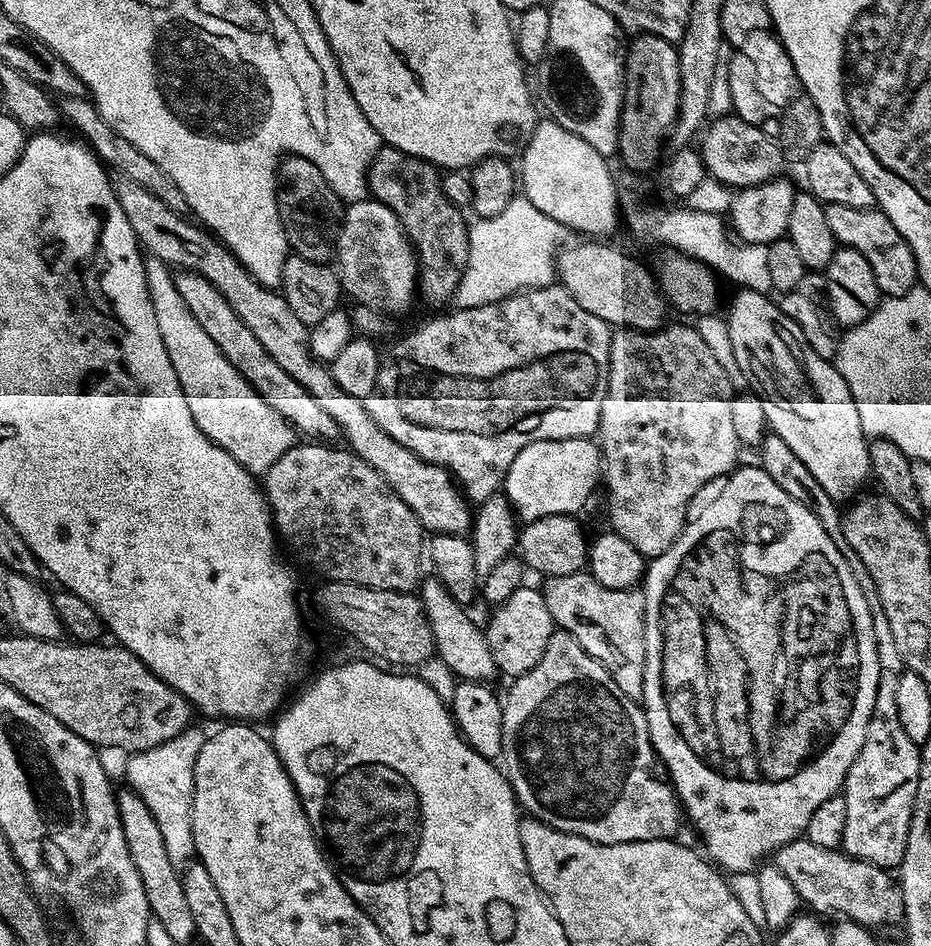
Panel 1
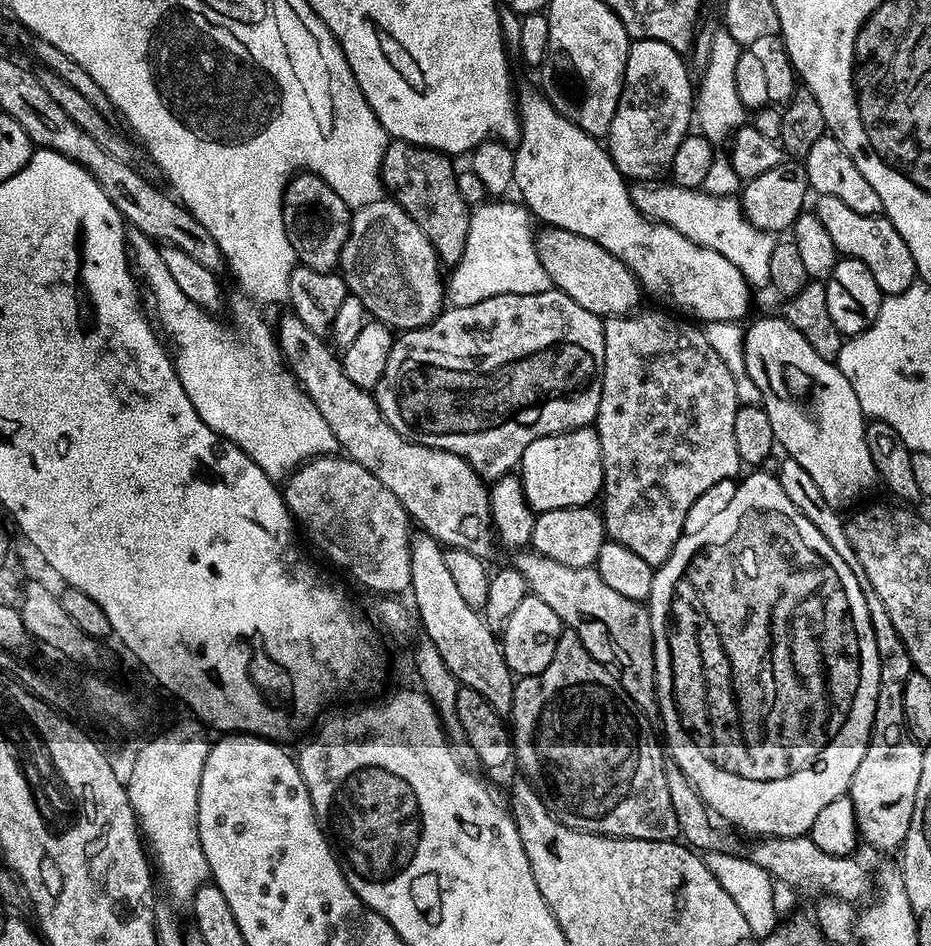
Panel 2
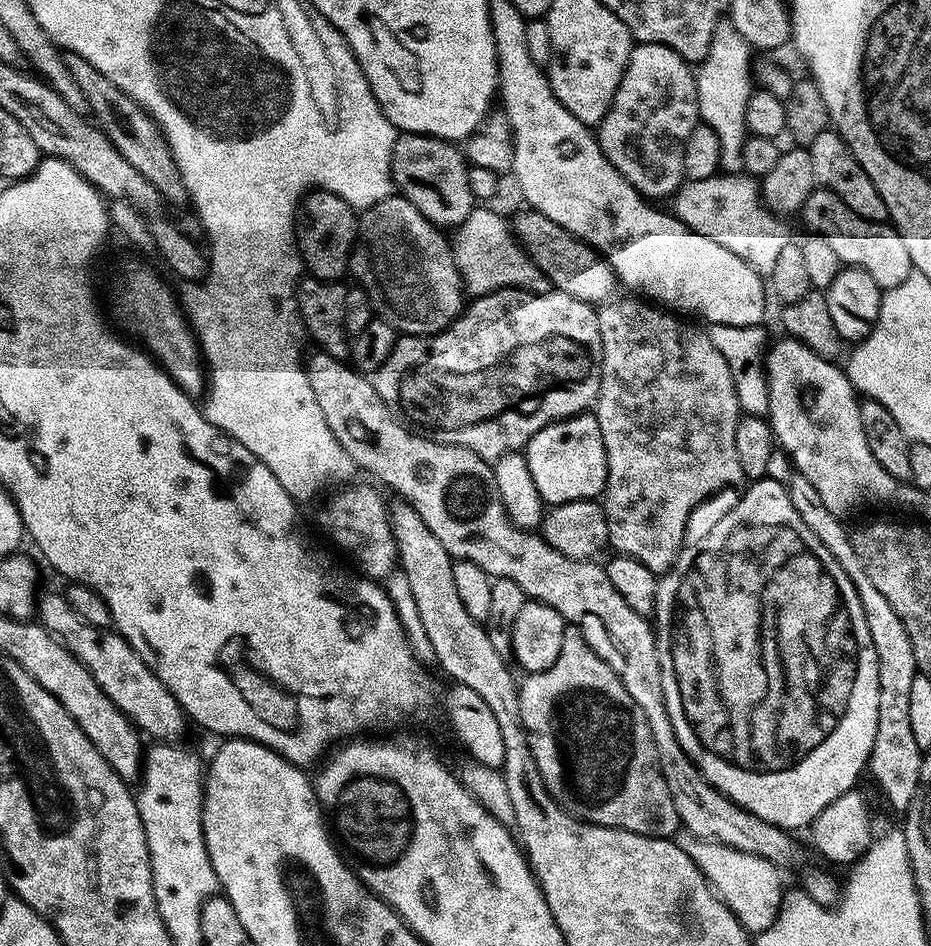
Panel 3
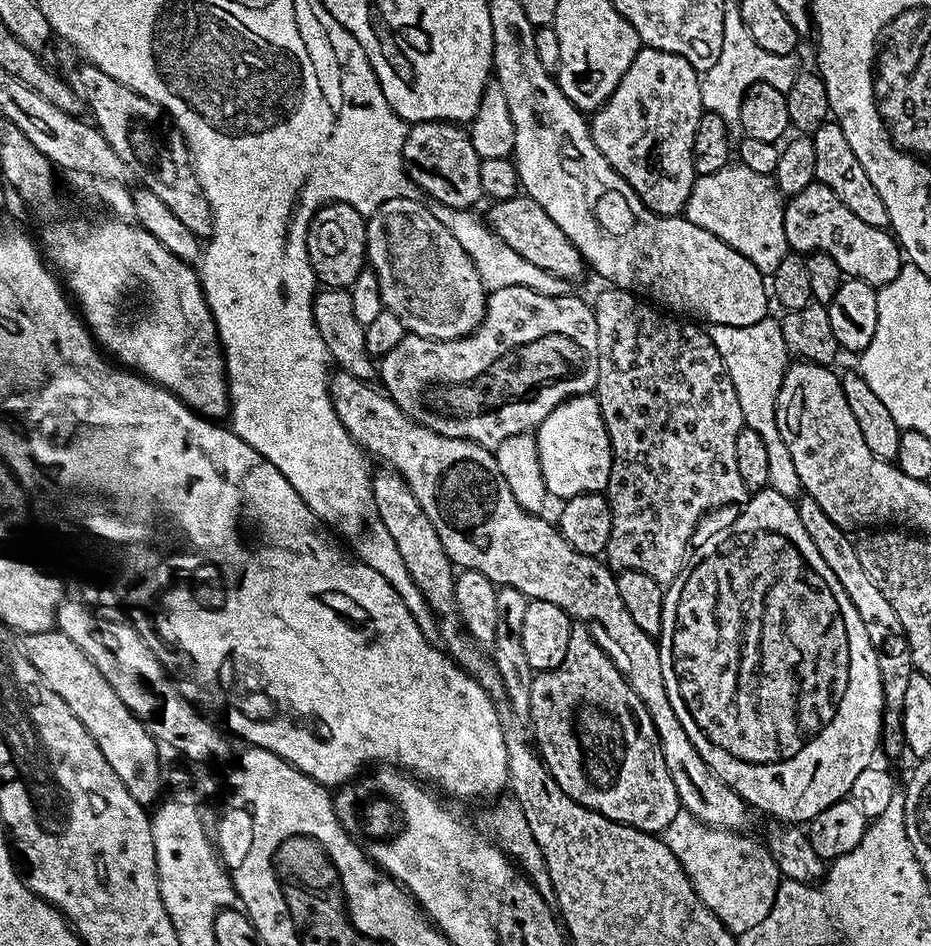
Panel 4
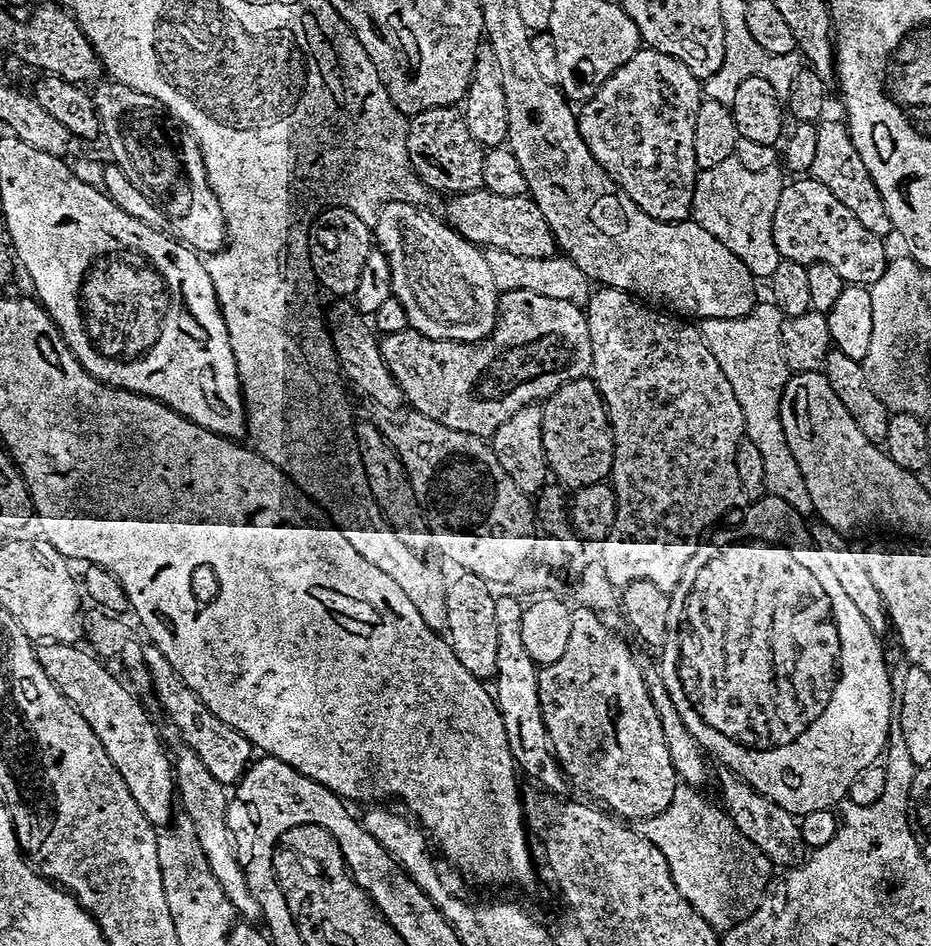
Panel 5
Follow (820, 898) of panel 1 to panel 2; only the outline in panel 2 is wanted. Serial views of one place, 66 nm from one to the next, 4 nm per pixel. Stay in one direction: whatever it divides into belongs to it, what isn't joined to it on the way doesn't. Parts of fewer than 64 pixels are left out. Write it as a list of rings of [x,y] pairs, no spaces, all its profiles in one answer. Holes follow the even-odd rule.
[[[811,835],[766,836],[753,839],[751,843],[752,849],[746,852],[749,860],[766,870],[774,881],[781,880],[792,887],[801,897],[833,895],[834,898],[859,902],[867,901],[873,891],[874,876],[868,873],[866,865],[859,864],[852,856],[835,856],[826,854],[826,850],[818,850]]]

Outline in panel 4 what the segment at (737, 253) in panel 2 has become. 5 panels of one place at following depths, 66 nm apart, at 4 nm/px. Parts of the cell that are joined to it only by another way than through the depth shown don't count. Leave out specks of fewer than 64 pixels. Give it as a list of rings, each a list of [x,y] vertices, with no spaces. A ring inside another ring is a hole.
[[[732,162],[714,174],[697,176],[686,218],[726,242],[726,246],[745,256],[758,271],[773,274],[790,252],[784,229],[784,206],[782,193],[772,176],[757,174],[742,163]]]

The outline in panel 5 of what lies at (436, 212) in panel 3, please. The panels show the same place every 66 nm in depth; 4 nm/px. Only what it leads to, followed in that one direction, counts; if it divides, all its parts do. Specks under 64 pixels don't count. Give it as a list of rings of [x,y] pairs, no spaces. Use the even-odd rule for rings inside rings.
[[[459,107],[422,110],[409,119],[408,126],[406,149],[409,150],[409,162],[425,189],[459,194],[476,192],[484,187],[483,160],[486,152],[474,134],[470,134],[470,126],[466,126],[464,113]]]

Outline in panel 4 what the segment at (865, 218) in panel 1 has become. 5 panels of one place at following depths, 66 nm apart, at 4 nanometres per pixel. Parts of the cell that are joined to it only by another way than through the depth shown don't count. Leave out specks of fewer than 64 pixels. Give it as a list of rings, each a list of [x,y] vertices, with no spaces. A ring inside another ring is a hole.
[[[820,183],[806,186],[806,190],[785,203],[784,229],[789,249],[801,254],[830,254],[845,277],[865,280],[877,290],[894,282],[906,263],[895,235],[887,227],[867,224],[830,185]]]

